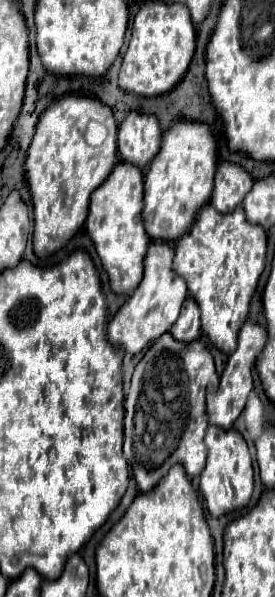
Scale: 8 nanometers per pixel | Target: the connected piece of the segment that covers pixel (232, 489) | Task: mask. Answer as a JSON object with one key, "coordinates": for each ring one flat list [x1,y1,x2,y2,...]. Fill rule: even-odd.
{"coordinates":[[209,426,205,434,205,446,209,448,209,456,207,466,201,472,199,492,203,496,209,514,219,518,221,514,227,514,235,508,243,508,249,504,253,492,253,464,245,438,233,428,225,430,219,426]]}

